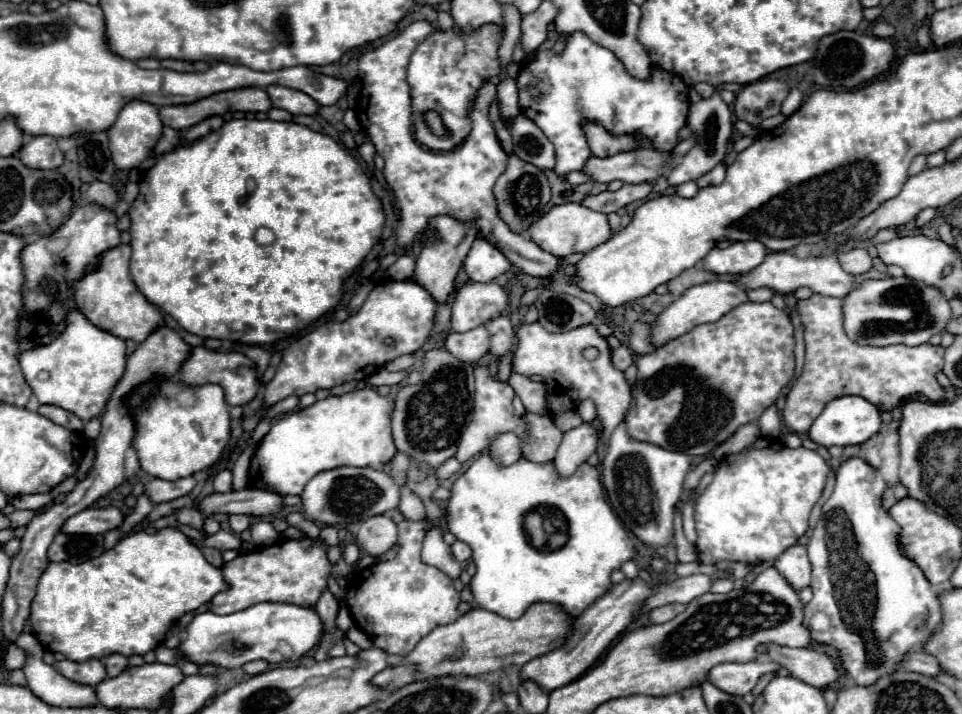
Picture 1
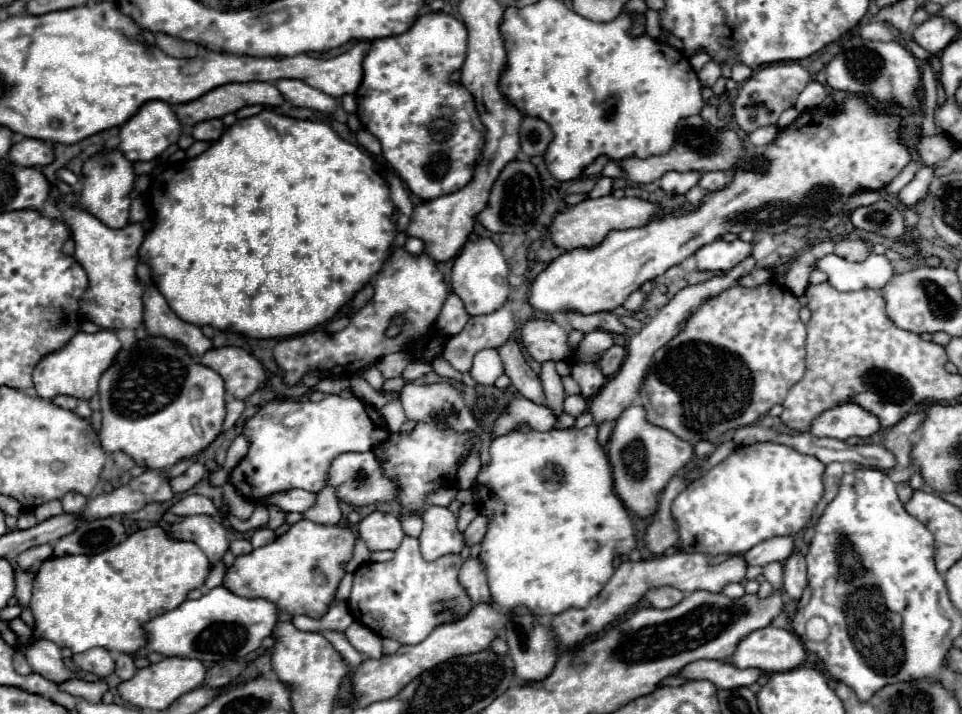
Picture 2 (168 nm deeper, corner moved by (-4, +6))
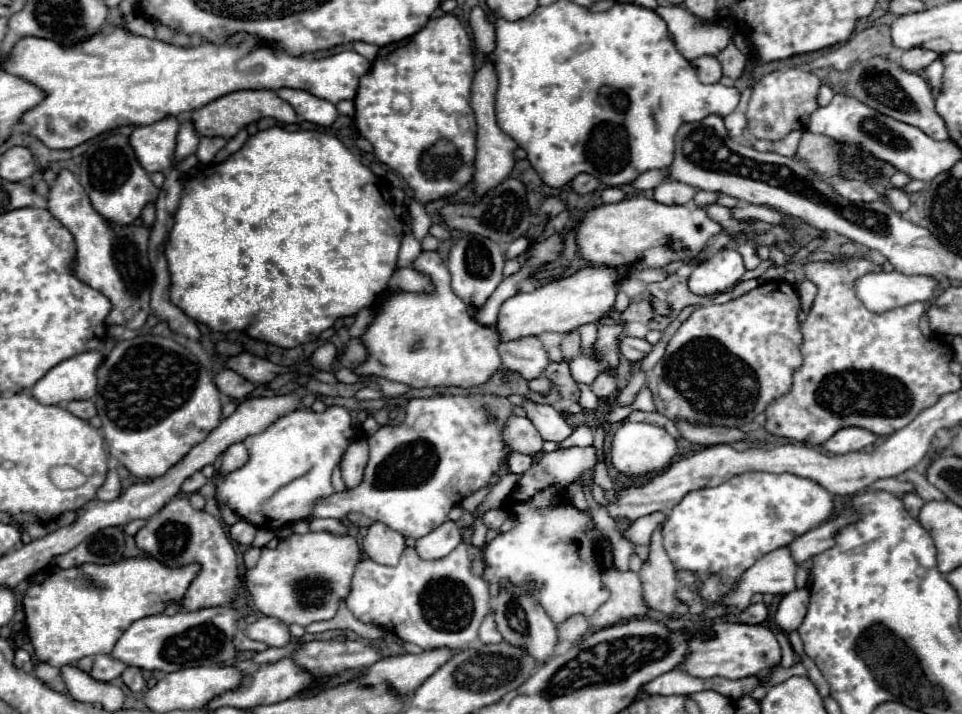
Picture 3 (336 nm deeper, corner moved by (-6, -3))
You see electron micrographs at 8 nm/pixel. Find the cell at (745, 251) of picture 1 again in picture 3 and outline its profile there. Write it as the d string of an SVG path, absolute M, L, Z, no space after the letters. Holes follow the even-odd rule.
M720 250L694 266L688 288L694 294L726 292L740 282L744 272L746 268L742 264L742 256L736 250Z

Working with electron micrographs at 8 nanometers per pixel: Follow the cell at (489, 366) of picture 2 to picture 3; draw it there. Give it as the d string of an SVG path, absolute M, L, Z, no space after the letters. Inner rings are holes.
M422 252L414 268L428 274L436 286L434 294L386 294L386 302L376 306L374 322L362 334L362 342L370 354L370 358L356 368L356 374L366 376L380 376L392 382L410 384L412 388L434 388L434 386L482 386L486 384L500 368L502 358L498 358L496 350L496 334L488 326L480 326L474 318L468 316L468 306L452 292L450 276L446 264L440 260L438 252Z

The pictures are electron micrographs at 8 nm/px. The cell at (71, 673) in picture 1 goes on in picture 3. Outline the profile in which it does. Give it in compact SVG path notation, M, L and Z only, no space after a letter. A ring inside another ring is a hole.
M98 654L94 658L94 668L92 668L90 676L100 682L112 682L114 678L118 678L124 672L124 668L126 668L126 664L118 662L116 658L110 658L110 654Z

